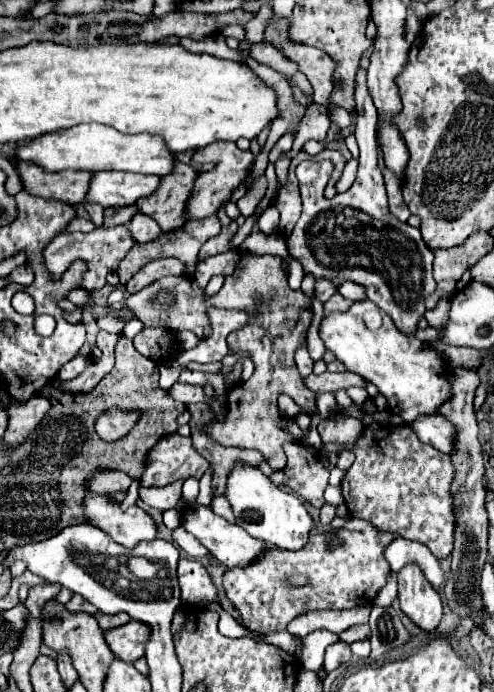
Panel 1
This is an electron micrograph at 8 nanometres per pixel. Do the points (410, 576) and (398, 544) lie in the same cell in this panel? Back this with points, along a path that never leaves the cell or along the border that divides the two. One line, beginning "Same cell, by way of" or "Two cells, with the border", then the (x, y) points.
Two cells, with the border (398, 574), (401, 569), (414, 564), (414, 566), (419, 566), (424, 578), (436, 590), (441, 591)

